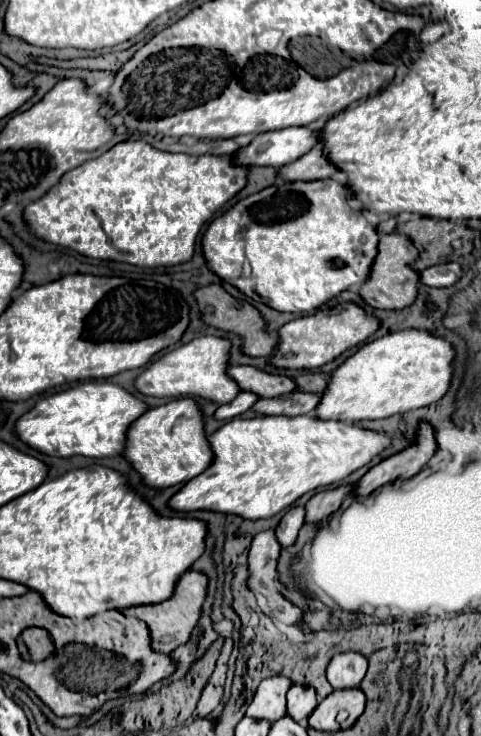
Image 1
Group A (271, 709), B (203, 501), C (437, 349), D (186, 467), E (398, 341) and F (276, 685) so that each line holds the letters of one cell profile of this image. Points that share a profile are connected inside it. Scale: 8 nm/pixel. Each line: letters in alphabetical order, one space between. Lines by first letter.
A F
B
C E
D

